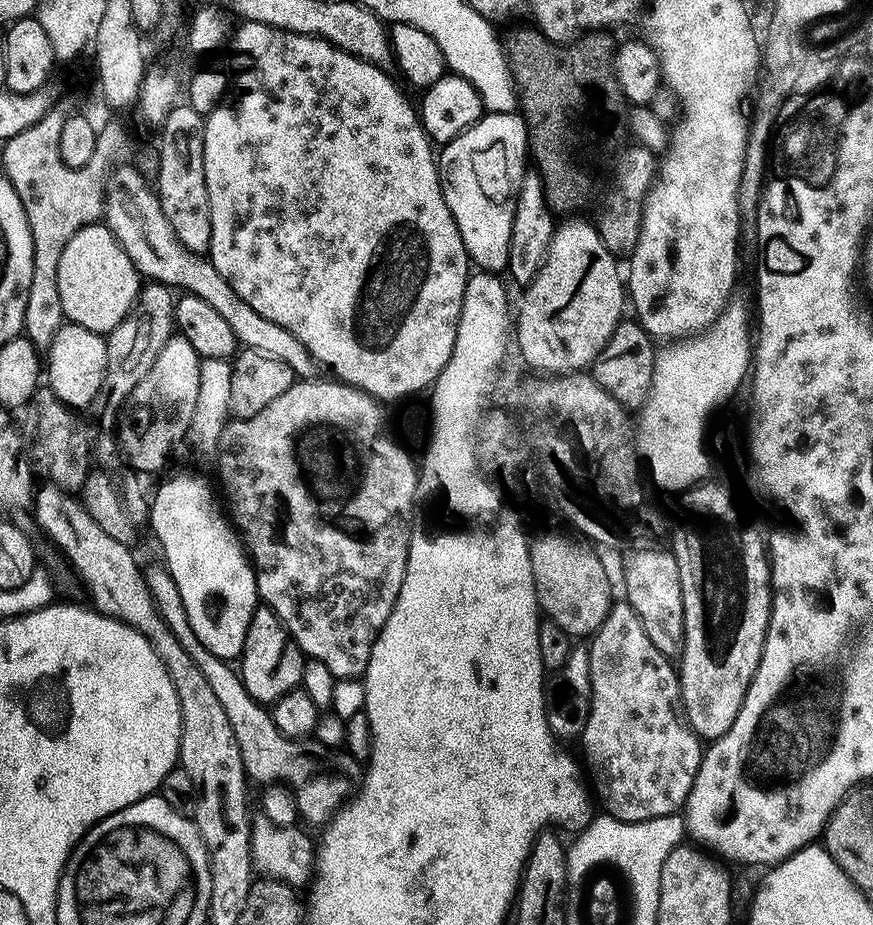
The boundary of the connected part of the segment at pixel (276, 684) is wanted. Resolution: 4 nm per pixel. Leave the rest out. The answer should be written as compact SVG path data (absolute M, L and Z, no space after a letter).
M263 606L257 607L246 630L246 642L238 657L240 680L246 686L250 698L263 706L271 706L278 698L300 688L305 655L293 644L284 624L274 613Z

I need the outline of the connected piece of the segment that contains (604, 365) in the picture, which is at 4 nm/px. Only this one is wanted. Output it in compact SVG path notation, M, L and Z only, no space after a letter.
M621 319L614 334L610 334L610 342L606 342L600 356L590 366L590 375L598 382L598 386L602 386L602 390L606 390L621 406L637 410L636 408L643 409L647 405L652 393L657 349L652 348L653 337L648 335L639 319L628 319Z

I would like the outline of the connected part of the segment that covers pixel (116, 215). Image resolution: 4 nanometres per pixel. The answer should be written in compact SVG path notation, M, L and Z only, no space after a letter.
M128 162L121 163L111 173L106 185L104 206L107 228L116 235L116 240L126 250L141 277L171 288L176 288L180 282L185 293L202 298L202 302L214 306L214 310L222 314L223 320L230 325L230 330L234 330L237 345L253 348L270 358L278 358L278 362L286 362L286 366L290 366L290 370L294 370L299 379L313 379L317 375L318 365L308 355L306 346L302 346L302 342L298 342L298 338L294 338L290 330L278 326L278 322L270 322L262 318L258 310L250 310L250 306L246 306L246 302L238 298L230 282L226 282L226 278L218 274L207 255L181 248L177 236L162 212L158 195L151 187L146 188L146 184L147 179L141 175L137 167Z

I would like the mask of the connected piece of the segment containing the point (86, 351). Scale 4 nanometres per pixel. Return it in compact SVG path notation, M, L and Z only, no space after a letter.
M71 322L61 324L46 349L46 384L57 400L73 410L84 410L87 404L97 403L104 390L106 348L107 342L101 333Z

